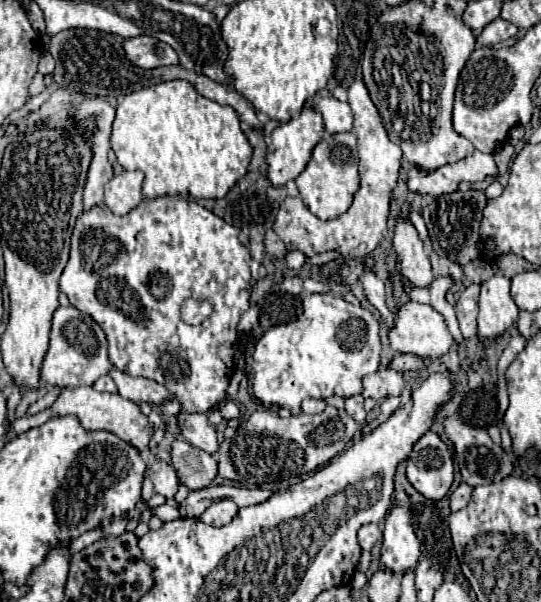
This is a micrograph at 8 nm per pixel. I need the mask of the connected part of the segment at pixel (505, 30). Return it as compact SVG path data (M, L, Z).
M496 18L494 22L490 22L482 28L482 32L476 36L476 40L484 46L492 46L492 44L498 44L516 34L518 34L518 28L514 24L502 20L502 18Z

